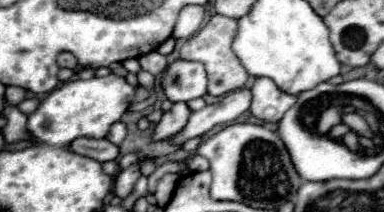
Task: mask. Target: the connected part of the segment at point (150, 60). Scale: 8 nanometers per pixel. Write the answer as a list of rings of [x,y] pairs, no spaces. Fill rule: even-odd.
[[[152,51],[152,53],[148,53],[148,55],[142,55],[142,57],[138,59],[138,63],[142,65],[142,69],[150,71],[152,75],[162,73],[162,71],[166,69],[166,65],[168,65],[166,57],[164,57],[164,55],[160,55],[158,51]]]

